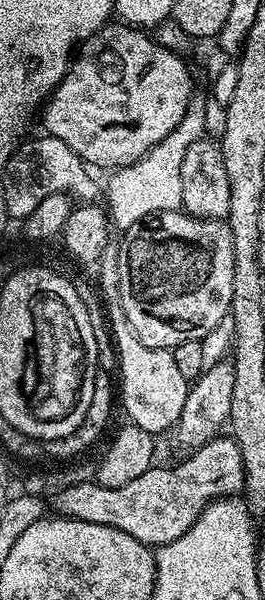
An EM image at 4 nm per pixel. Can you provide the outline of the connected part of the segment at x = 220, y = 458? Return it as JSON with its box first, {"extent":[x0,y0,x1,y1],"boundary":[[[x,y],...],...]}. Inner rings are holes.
{"extent":[52,436,245,548],"boundary":[[[219,436],[189,453],[183,462],[178,462],[175,466],[155,464],[148,472],[144,472],[144,476],[136,476],[136,480],[131,480],[129,484],[120,484],[120,488],[104,488],[97,481],[76,483],[55,494],[52,503],[58,509],[55,511],[63,518],[75,518],[92,524],[108,524],[120,528],[122,532],[128,532],[128,536],[136,536],[136,540],[140,540],[145,546],[157,548],[184,536],[184,532],[188,532],[188,528],[196,524],[206,506],[219,498],[237,495],[243,489],[245,480],[244,460],[240,456],[240,448],[233,437]]]}

